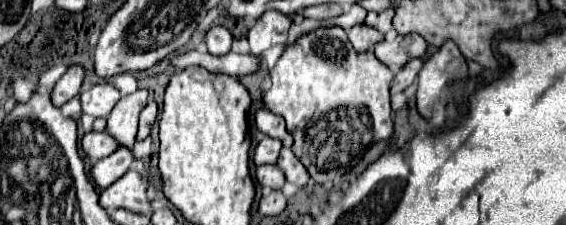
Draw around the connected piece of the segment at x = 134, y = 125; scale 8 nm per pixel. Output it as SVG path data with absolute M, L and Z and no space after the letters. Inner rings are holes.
M138 89L132 95L126 95L118 101L108 117L106 131L118 139L120 145L134 147L136 129L138 129L138 115L148 103L148 89Z

